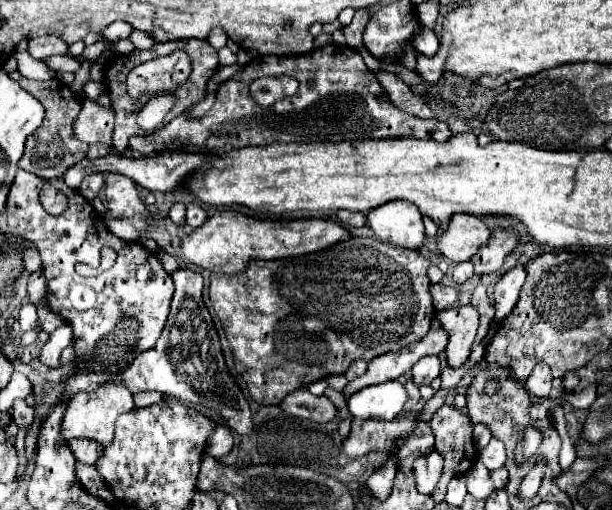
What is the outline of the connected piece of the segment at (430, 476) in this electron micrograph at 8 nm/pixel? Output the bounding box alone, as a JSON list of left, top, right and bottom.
[414,450,444,494]

